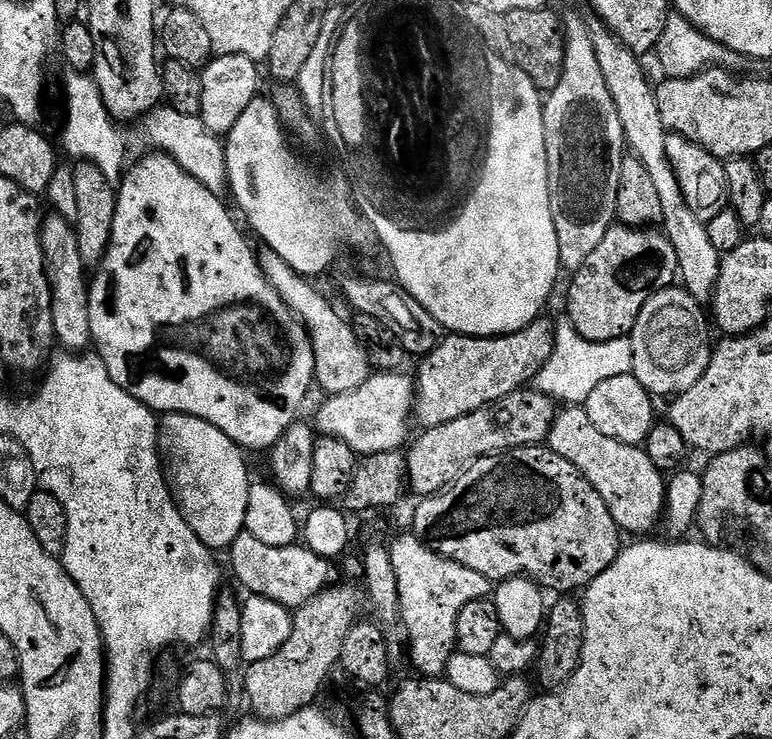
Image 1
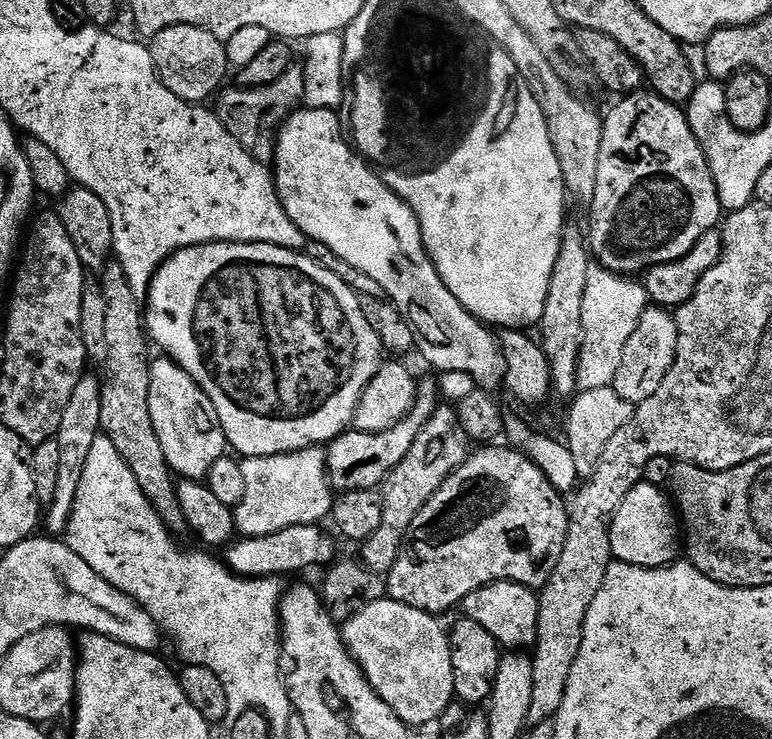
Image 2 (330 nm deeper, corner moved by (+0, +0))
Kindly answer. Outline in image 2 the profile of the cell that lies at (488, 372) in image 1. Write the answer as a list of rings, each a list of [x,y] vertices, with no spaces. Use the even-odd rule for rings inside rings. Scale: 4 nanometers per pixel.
[[[421,379],[416,389],[416,404],[411,414],[402,422],[398,422],[398,426],[385,432],[349,430],[339,439],[332,441],[327,449],[326,459],[333,489],[340,494],[379,489],[396,467],[410,454],[410,446],[414,446],[418,434],[424,431],[424,425],[437,412],[436,398],[438,400],[437,381]]]

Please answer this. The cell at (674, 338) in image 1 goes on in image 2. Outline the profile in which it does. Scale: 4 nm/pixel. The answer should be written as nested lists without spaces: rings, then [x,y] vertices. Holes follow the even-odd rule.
[[[659,306],[649,307],[621,356],[614,381],[616,392],[622,394],[622,398],[626,398],[633,406],[645,404],[651,396],[658,394],[676,361],[679,338],[680,330],[675,315]]]

